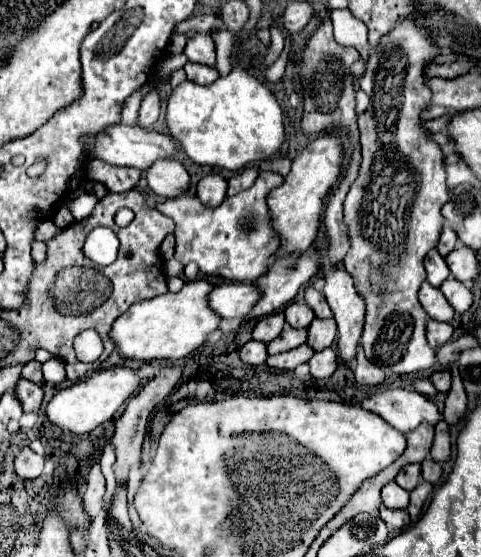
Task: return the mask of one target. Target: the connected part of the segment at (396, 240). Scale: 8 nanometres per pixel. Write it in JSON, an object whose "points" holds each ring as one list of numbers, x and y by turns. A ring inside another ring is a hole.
{"points":[[406,18,396,24,390,34,382,36,378,48,370,48,370,58,366,62,366,74,360,80,360,88,370,96,370,106,362,116,358,116,360,144,362,144,362,162,358,178,348,190,344,202,344,222,350,234,350,250,344,258,344,268,354,278,358,294,366,302,366,324,362,332,362,348,366,358,378,368,390,368,394,374,410,374,416,370,426,370,436,366,436,352,426,342,426,318,428,314,418,302,420,284,426,280,424,258,438,246,440,232,444,228,444,216,440,214,442,206,450,200,450,190,446,186,444,172,444,154,440,146,430,138,430,132,422,128,422,110,428,108,432,92,428,88,428,78,424,74,426,64,438,56,438,44,432,36,416,24,414,18],[372,268,386,272,384,292,374,294,370,290,370,272]]}

